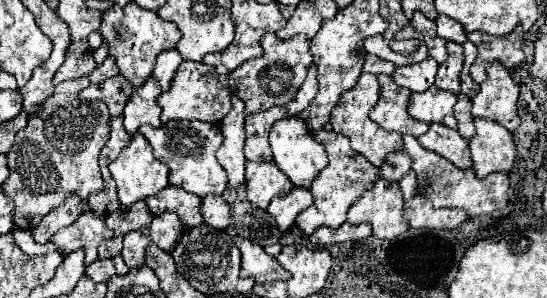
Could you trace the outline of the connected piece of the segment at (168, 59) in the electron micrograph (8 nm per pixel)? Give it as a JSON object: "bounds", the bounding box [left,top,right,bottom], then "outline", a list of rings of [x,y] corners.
{"bounds":[153,49,181,91],"outline":[[[171,49],[171,51],[163,51],[159,57],[157,57],[157,63],[155,63],[155,71],[153,71],[153,79],[161,85],[163,91],[167,91],[171,87],[171,81],[173,81],[173,75],[177,73],[177,67],[181,63],[181,55],[177,49]]]}

